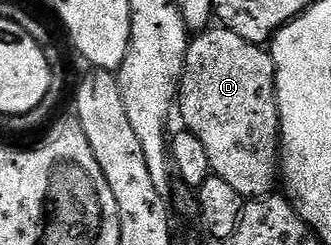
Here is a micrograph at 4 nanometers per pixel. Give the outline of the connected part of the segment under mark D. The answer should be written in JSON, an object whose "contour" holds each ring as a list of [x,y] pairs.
{"contour":[[[211,27],[206,31],[200,32],[198,35],[190,38],[187,47],[187,58],[183,64],[183,77],[179,81],[177,90],[177,113],[183,116],[186,132],[197,135],[197,139],[201,139],[201,143],[205,147],[205,152],[209,155],[209,163],[211,164],[212,174],[221,179],[225,179],[225,183],[235,188],[244,199],[258,199],[266,197],[272,192],[271,189],[277,185],[277,178],[281,173],[281,150],[279,148],[279,108],[277,107],[277,99],[275,98],[275,64],[271,59],[271,54],[266,48],[249,43],[245,39],[241,39],[241,35],[237,35],[232,29],[222,27]]]}

